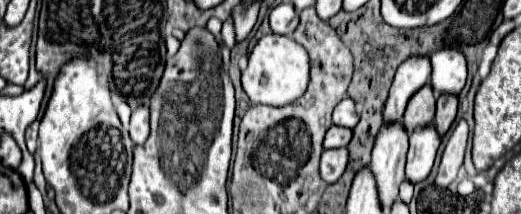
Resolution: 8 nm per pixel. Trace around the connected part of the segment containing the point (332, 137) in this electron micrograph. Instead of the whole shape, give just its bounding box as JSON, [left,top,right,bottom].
[324,126,352,148]

